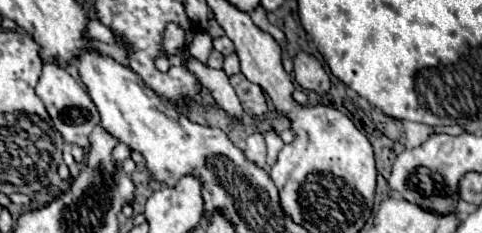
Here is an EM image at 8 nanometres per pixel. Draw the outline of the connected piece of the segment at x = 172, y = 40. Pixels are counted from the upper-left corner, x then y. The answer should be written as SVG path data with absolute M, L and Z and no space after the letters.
M169 25L167 31L165 31L163 47L171 55L177 55L177 53L185 51L185 33L183 33L183 29L181 27L175 27L175 25Z

